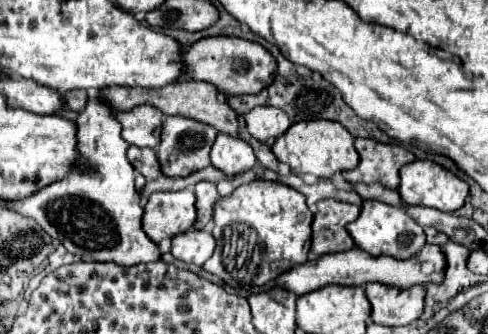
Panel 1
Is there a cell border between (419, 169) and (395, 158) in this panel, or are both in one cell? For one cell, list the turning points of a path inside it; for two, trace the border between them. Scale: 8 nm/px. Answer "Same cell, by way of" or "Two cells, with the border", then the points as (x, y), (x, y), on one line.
Two cells, with the border (397, 190), (400, 183), (399, 171), (401, 171), (402, 166), (405, 166), (406, 164), (409, 164), (410, 162), (413, 162), (416, 159)

